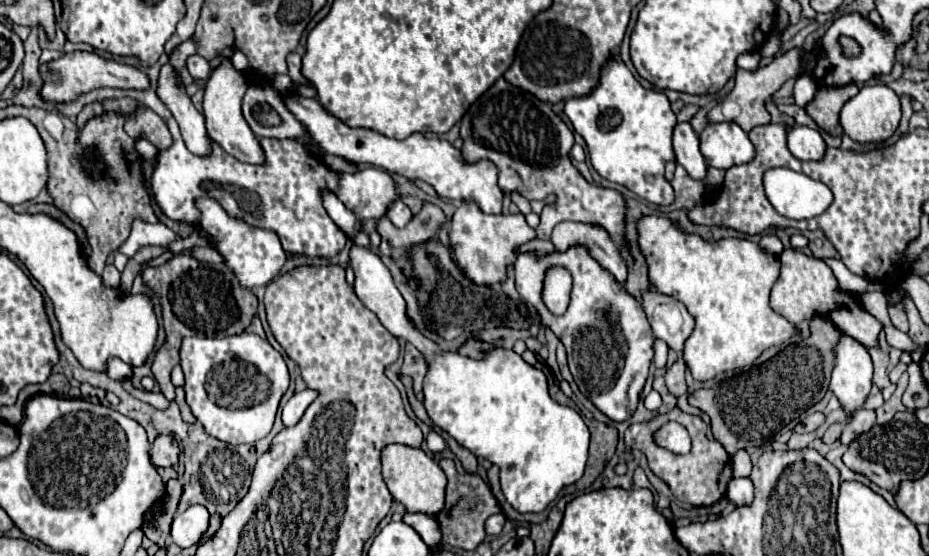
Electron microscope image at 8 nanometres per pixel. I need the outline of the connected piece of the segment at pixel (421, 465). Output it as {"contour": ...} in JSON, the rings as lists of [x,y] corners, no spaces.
{"contour":[[[396,444],[386,446],[382,450],[382,476],[394,500],[404,504],[408,512],[422,512],[430,518],[436,518],[442,512],[446,498],[446,476],[438,462],[426,456],[424,450]]]}

